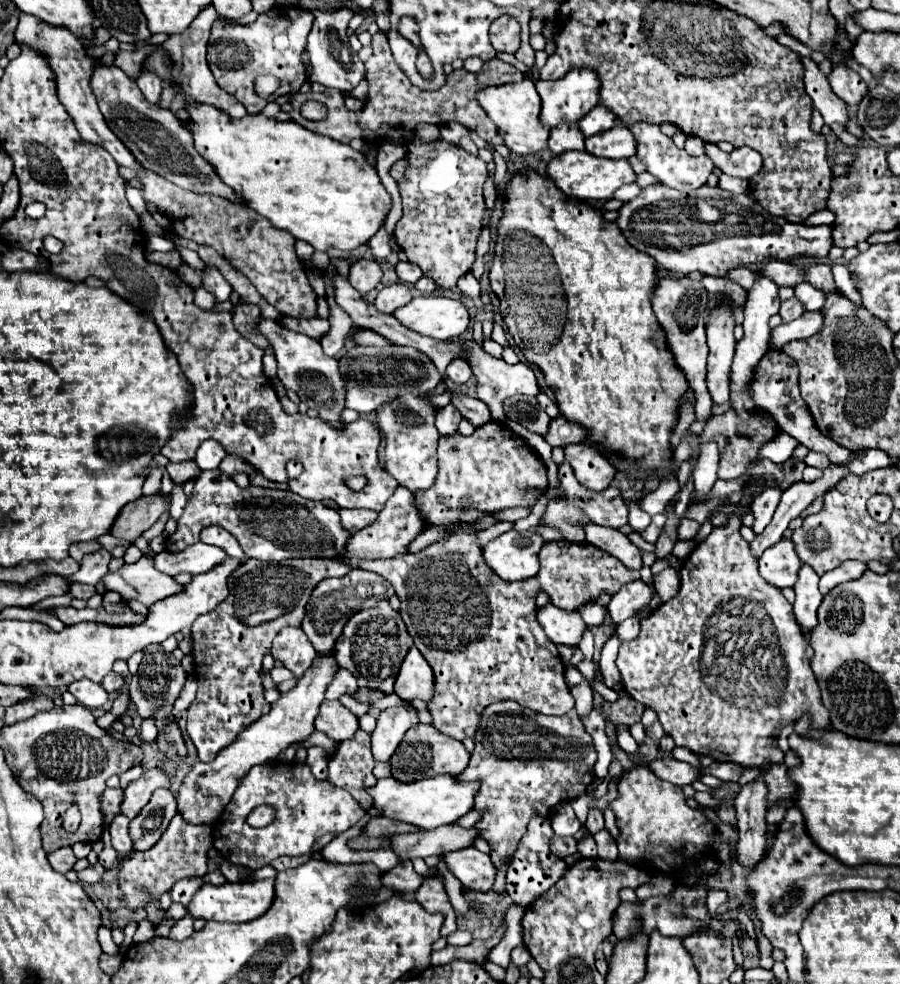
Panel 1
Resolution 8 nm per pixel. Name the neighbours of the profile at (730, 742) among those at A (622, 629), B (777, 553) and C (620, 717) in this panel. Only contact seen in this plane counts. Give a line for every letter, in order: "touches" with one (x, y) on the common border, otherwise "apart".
A: touches (636, 637)
B: touches (764, 579)
C: touches (634, 698)

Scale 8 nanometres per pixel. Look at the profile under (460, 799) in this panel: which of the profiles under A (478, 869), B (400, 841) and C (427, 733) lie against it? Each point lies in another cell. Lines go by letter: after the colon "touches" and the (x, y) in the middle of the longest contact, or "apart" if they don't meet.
A: apart
B: touches (437, 826)
C: touches (423, 779)

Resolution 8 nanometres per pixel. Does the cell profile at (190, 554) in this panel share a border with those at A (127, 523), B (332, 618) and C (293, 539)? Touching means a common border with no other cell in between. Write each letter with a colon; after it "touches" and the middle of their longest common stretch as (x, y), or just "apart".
A: apart
B: apart
C: touches (182, 549)

